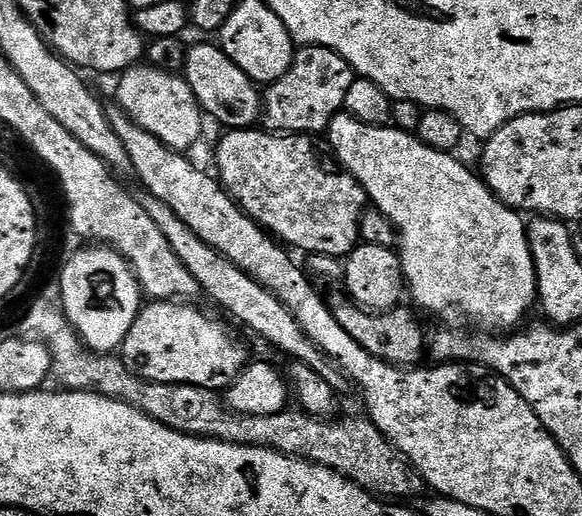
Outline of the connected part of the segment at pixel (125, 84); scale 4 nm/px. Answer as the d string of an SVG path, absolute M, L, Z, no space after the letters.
M136 65L122 72L117 82L119 85L116 104L135 123L147 132L153 133L167 147L185 153L198 141L205 117L192 87L180 74L169 74L150 65Z

